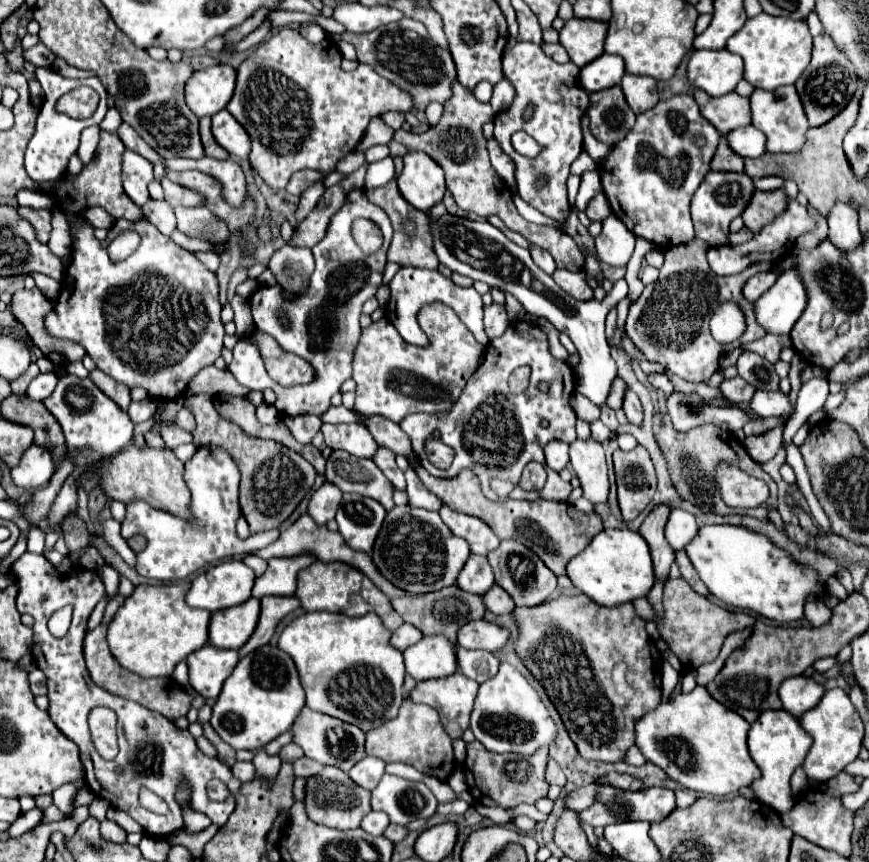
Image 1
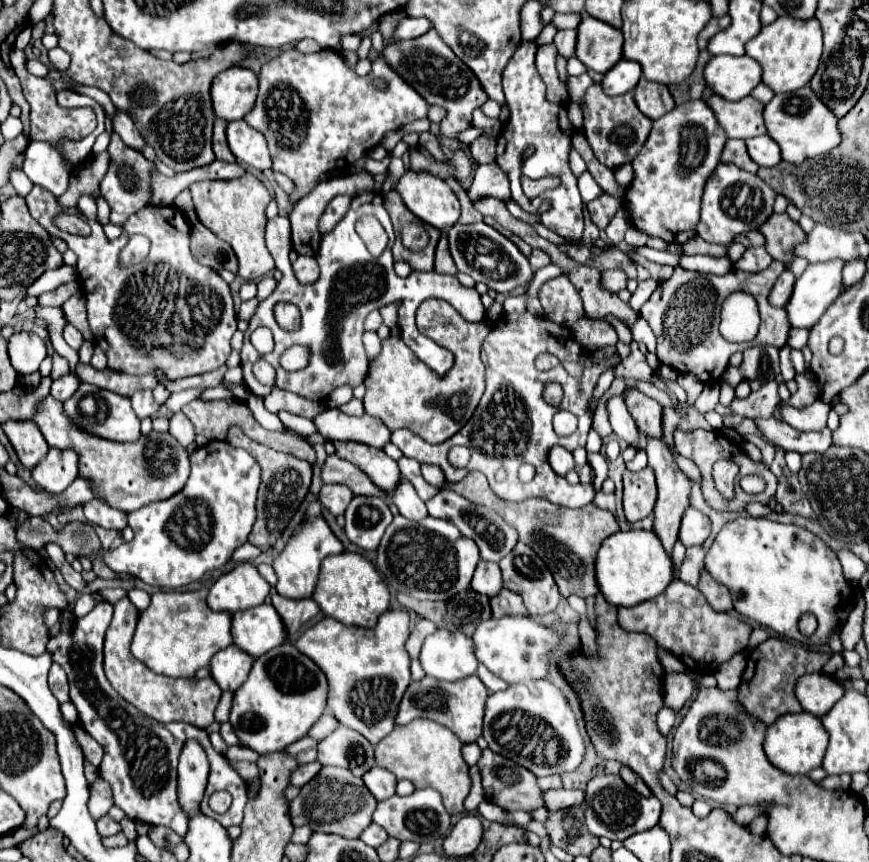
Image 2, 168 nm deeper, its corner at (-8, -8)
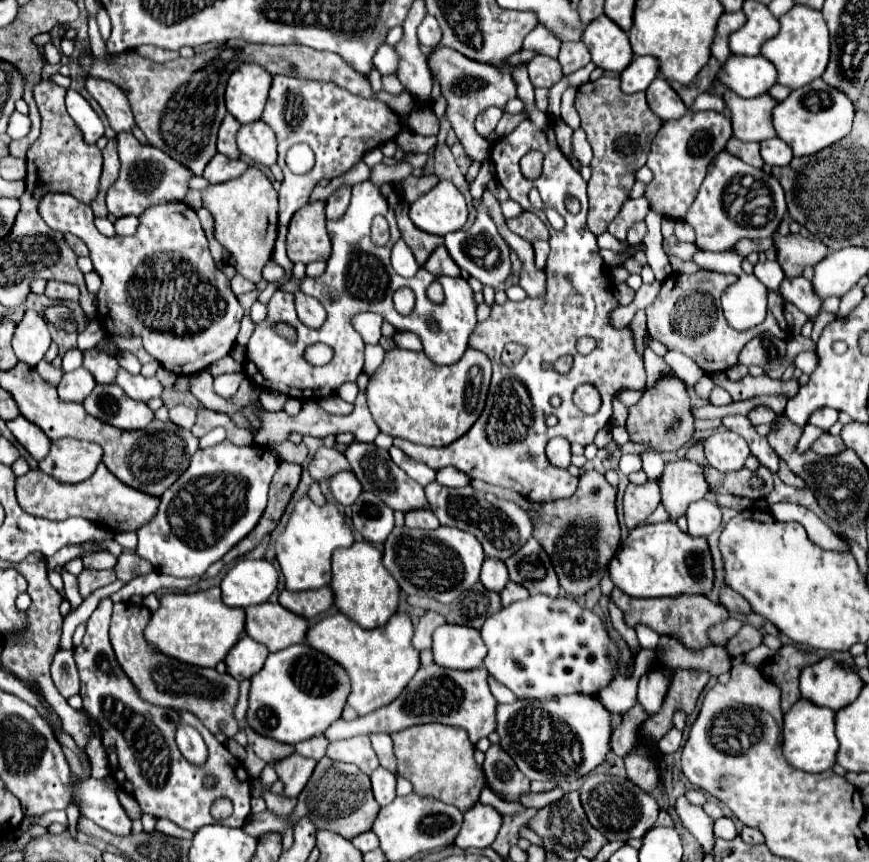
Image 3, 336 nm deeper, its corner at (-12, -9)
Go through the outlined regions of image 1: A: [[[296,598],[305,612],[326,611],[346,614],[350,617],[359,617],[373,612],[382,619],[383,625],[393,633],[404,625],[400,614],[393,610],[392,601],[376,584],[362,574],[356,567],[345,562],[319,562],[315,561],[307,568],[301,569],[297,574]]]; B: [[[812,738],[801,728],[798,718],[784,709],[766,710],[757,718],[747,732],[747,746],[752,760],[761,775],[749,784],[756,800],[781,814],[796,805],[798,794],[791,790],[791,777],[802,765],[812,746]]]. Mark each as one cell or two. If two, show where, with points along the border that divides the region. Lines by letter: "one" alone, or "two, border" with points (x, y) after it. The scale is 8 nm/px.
A: one
B: one

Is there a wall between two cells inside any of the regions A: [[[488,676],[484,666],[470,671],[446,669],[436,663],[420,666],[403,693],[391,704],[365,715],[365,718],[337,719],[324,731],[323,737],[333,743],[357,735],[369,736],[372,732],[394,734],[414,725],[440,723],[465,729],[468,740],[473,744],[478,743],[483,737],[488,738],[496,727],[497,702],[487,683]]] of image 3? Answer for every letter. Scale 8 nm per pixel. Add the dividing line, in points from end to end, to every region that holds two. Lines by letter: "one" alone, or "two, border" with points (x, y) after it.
A: one

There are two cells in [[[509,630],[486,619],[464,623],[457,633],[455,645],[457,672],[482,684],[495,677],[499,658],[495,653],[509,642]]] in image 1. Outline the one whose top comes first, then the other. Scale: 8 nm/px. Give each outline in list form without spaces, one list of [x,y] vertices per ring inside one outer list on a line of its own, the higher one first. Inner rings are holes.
[[[486,619],[464,623],[457,633],[457,645],[469,649],[487,650],[496,653],[509,642],[509,630]]]
[[[455,645],[457,672],[482,684],[495,677],[499,669],[499,658],[487,650],[469,649]]]

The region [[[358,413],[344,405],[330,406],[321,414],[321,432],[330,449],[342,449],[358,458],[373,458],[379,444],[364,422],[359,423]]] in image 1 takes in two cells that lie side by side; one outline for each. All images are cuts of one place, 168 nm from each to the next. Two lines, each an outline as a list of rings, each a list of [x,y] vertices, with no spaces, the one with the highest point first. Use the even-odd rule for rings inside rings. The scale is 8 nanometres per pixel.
[[[344,405],[330,406],[327,412],[321,414],[321,422],[329,424],[348,424],[358,420],[358,413],[353,409],[348,409]]]
[[[358,420],[348,424],[323,423],[321,432],[329,449],[342,449],[358,458],[373,458],[379,446],[365,423]]]

